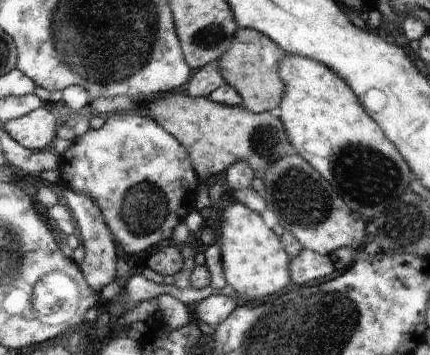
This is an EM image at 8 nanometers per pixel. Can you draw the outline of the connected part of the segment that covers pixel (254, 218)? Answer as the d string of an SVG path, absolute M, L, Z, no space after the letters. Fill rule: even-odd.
M241 202L232 203L220 214L222 220L217 243L221 244L226 283L238 294L238 303L242 299L256 301L282 291L290 283L292 271L288 271L288 255L274 231L264 225L257 212L251 211Z

